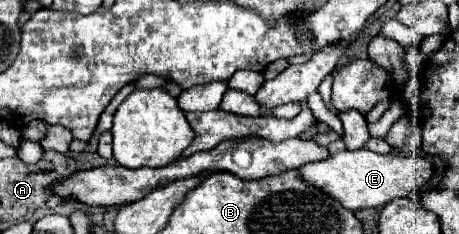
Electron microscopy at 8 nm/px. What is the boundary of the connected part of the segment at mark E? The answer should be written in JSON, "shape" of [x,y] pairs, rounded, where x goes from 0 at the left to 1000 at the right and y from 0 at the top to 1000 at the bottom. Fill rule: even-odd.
{"shape":[[[797,632],[789,641],[745,641],[732,658],[719,658],[706,684],[675,692],[649,718],[649,744],[662,778],[688,795],[693,812],[706,812],[728,855],[736,855],[749,889],[776,906],[784,889],[815,889],[837,880],[854,846],[889,838],[893,821],[915,812],[924,778],[941,752],[941,701],[919,675],[915,658],[819,658]]]}

